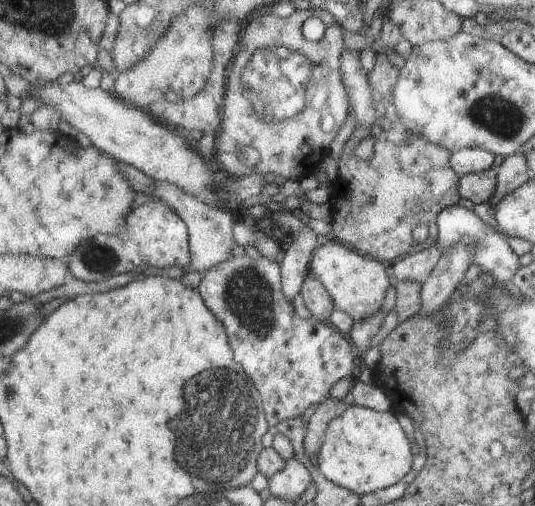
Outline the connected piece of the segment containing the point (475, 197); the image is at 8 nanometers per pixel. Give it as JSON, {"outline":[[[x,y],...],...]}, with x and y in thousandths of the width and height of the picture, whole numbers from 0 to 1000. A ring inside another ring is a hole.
{"outline":[[[921,328],[912,338],[860,348],[856,381],[862,393],[875,393],[884,403],[910,401],[920,393],[927,366],[931,366],[931,350]]]}

